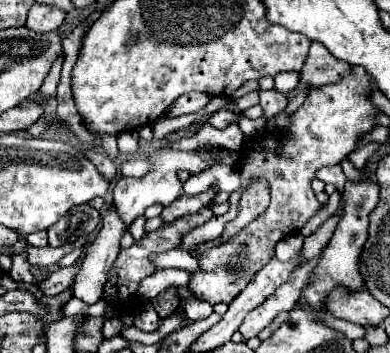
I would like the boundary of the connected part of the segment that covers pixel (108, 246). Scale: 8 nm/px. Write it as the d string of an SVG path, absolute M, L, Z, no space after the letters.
M111 207L103 217L103 227L97 239L85 247L87 255L73 283L73 295L83 303L93 305L101 299L107 283L107 271L119 255L119 241L125 231L125 223L115 213L115 207Z

